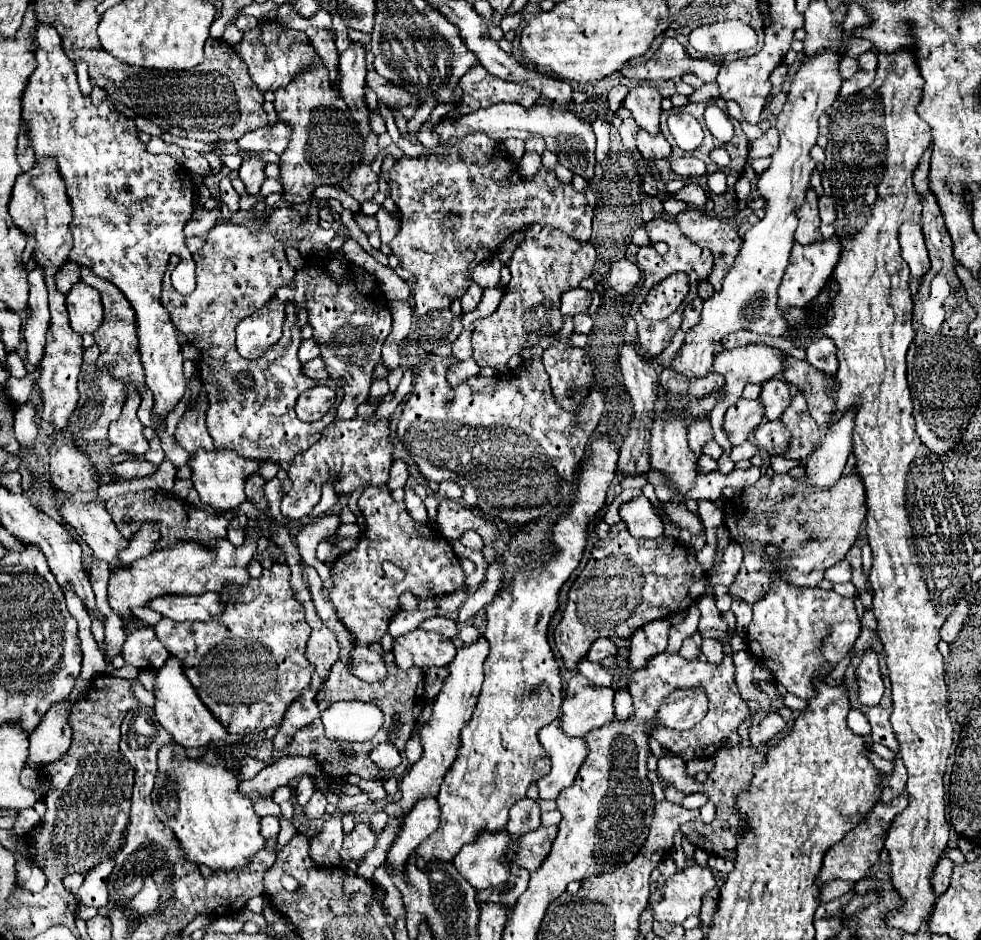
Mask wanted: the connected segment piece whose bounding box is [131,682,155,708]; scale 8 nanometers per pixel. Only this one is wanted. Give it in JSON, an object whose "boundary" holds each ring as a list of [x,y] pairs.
{"boundary":[[[131,682],[131,688],[133,688],[133,694],[137,696],[137,700],[139,700],[141,704],[145,704],[145,706],[149,706],[149,708],[155,706],[155,696],[153,696],[151,692],[147,692],[141,682]]]}

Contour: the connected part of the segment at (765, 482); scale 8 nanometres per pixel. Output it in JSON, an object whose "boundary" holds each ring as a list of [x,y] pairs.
{"boundary":[[[851,470],[847,476],[841,476],[835,486],[831,488],[817,488],[817,486],[807,486],[805,478],[791,478],[789,474],[775,474],[773,478],[761,476],[753,486],[743,490],[737,498],[727,500],[727,510],[725,512],[725,524],[729,528],[731,538],[743,548],[745,558],[741,564],[741,570],[729,588],[731,596],[737,596],[745,600],[747,604],[757,602],[763,598],[763,594],[769,590],[771,576],[765,576],[765,544],[773,542],[783,548],[783,558],[779,560],[779,576],[791,580],[793,584],[799,586],[817,586],[823,580],[823,574],[827,568],[837,564],[839,560],[845,558],[849,548],[857,542],[857,536],[861,532],[861,526],[867,516],[867,506],[865,506],[865,490],[859,474]]]}

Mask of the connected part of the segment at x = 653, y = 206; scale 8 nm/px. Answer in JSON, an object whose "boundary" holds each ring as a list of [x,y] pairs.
{"boundary":[[[643,190],[640,192],[642,220],[647,223],[651,220],[659,218],[659,214],[664,210],[662,201],[657,197],[651,197],[645,194]]]}

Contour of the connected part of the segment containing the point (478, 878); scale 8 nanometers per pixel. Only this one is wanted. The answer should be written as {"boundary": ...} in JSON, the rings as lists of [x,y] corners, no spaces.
{"boundary":[[[507,832],[483,834],[479,842],[467,844],[459,850],[453,864],[459,874],[475,886],[475,890],[493,888],[509,880],[509,866],[503,864],[503,850],[507,848]]]}

